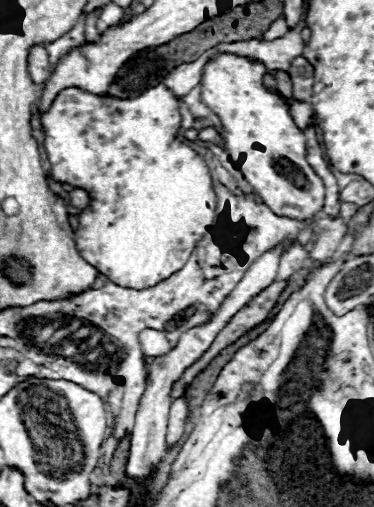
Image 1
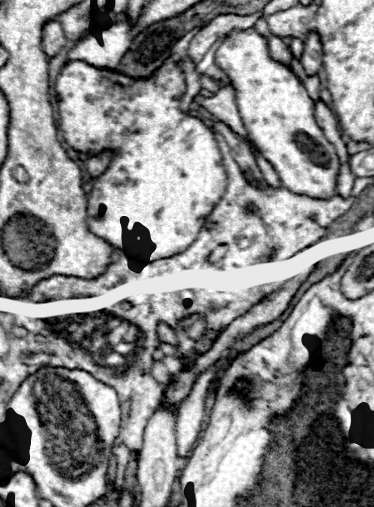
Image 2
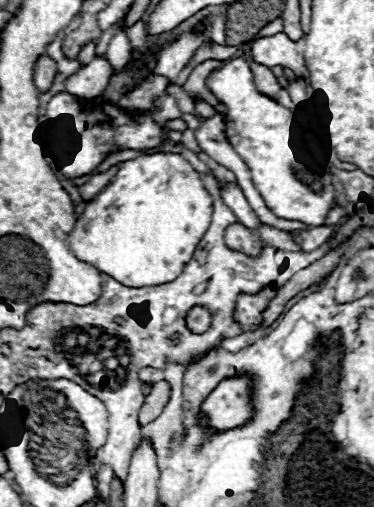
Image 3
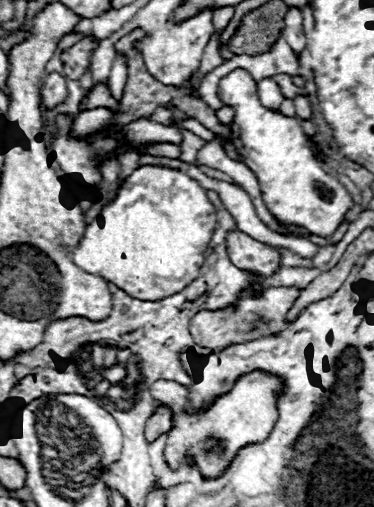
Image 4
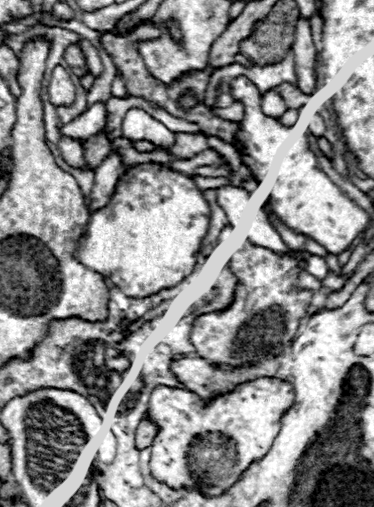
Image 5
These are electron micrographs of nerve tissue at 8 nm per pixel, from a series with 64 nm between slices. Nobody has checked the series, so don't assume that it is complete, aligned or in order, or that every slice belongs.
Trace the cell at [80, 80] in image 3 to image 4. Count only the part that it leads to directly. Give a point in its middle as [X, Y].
[101, 96]

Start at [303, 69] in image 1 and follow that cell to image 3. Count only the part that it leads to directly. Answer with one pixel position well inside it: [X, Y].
[297, 87]

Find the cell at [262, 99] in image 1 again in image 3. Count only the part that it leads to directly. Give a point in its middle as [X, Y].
[264, 133]

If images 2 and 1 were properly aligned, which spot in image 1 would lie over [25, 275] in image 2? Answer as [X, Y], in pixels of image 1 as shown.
[13, 300]

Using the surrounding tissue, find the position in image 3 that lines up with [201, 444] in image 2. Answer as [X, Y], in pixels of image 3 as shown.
[187, 448]

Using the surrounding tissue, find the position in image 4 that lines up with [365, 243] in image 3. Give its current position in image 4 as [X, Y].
[373, 249]

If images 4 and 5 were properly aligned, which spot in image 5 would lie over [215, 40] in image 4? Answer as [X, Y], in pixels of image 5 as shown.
[222, 41]

